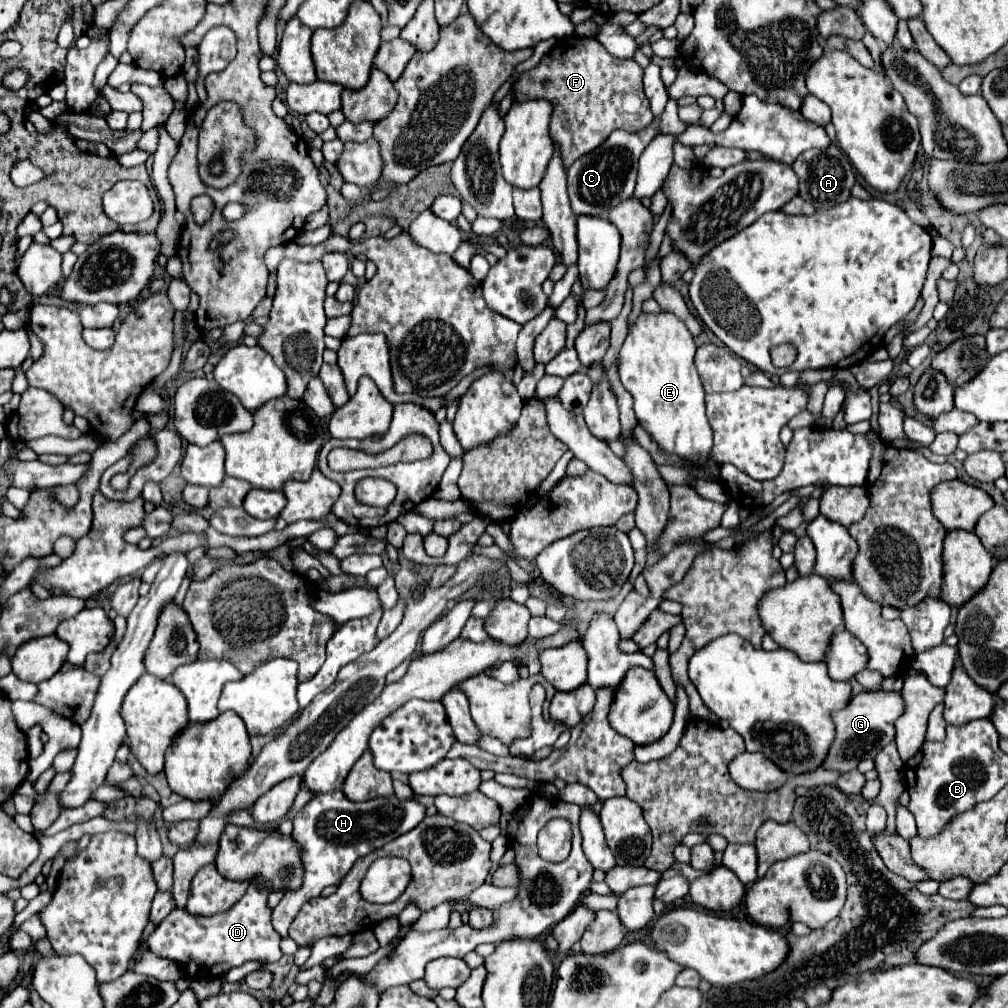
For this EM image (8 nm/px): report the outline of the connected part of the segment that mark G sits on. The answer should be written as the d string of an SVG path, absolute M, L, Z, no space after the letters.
M861 692L855 694L841 712L833 712L835 740L827 752L823 764L825 770L849 772L865 758L875 758L883 746L887 746L895 736L895 720L903 714L901 692Z

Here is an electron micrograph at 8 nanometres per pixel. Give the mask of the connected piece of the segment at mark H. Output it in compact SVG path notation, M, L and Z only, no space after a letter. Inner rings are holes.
M333 790L333 792L311 798L307 802L307 806L303 810L299 810L293 820L293 826L295 826L293 838L301 844L301 850L303 850L301 858L303 858L303 866L305 866L305 876L303 876L305 882L299 890L287 892L281 898L281 902L273 908L273 916L271 916L273 928L285 938L293 918L297 916L297 912L301 910L301 906L307 900L317 898L325 886L339 884L343 880L343 876L353 868L353 864L361 856L385 846L389 840L395 840L401 834L409 832L423 818L425 818L423 806L419 806L413 800L411 802L399 800L397 796L373 798L373 800L365 800L365 802L351 802L345 798L345 794L341 790Z

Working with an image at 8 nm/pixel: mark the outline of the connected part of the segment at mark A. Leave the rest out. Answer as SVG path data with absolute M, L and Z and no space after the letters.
M831 144L829 148L823 148L823 150L803 152L791 164L791 168L795 170L795 174L799 178L799 196L803 200L811 202L817 210L829 210L851 196L851 188L855 184L855 168L849 162L847 154L843 154L843 150L835 144Z

